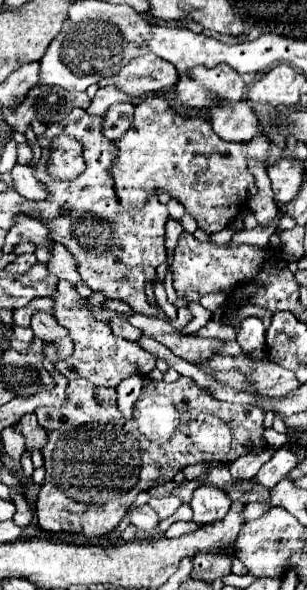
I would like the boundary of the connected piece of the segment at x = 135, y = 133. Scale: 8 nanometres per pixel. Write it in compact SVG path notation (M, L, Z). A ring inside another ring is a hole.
M158 95L146 97L136 105L132 129L126 135L122 135L116 141L116 145L120 153L112 165L112 177L122 207L136 209L144 205L150 195L164 191L170 197L178 199L194 215L198 227L206 233L222 231L232 223L232 217L240 215L248 199L248 185L254 183L248 171L248 159L266 163L268 151L272 149L272 143L266 135L258 135L256 139L252 139L252 143L228 143L212 131L210 123L202 115L180 115L170 107L170 103L164 97Z

